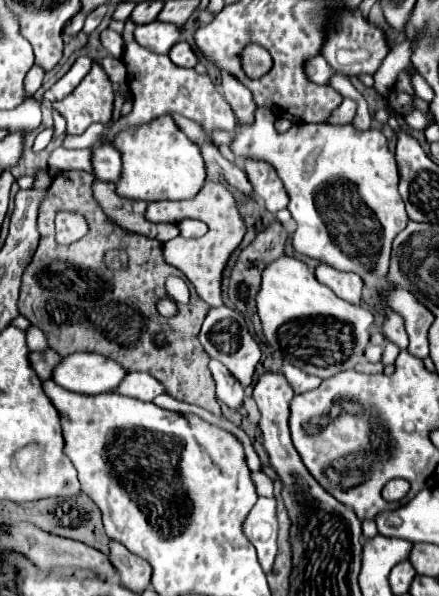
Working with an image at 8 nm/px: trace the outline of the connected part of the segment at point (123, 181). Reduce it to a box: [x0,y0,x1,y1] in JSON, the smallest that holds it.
[113,115,205,201]

